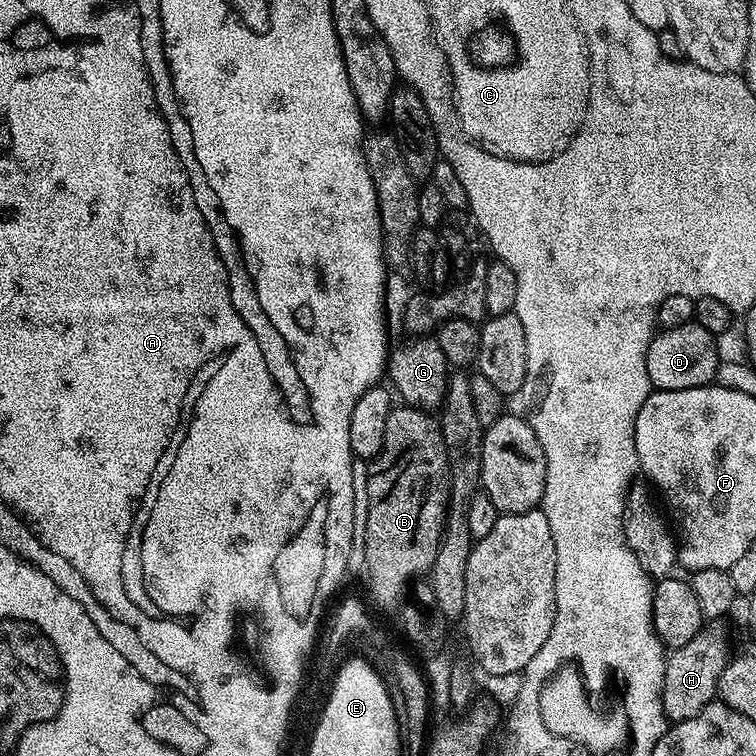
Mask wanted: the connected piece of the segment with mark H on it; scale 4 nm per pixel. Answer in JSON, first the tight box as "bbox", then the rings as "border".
{"bbox":[662,626,728,722],"border":[[[704,626],[690,642],[671,649],[664,662],[664,689],[662,690],[663,715],[669,721],[679,722],[694,718],[709,703],[717,699],[718,678],[728,665],[728,632],[720,626]]]}

